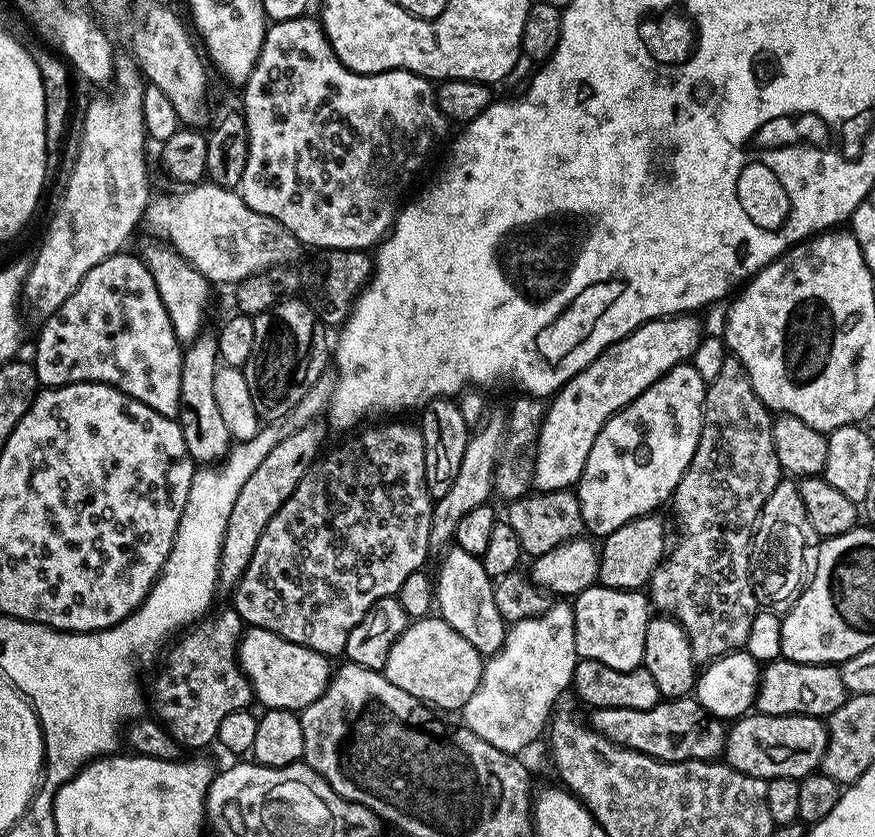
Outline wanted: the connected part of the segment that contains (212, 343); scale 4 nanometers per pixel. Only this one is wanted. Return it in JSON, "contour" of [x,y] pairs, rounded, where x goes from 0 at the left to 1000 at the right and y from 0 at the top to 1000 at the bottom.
{"contour":[[[246,400],[225,401],[209,417],[209,423],[206,481],[209,491],[215,491],[219,497],[207,496],[203,505],[208,523],[213,523],[213,538],[219,544],[221,551],[229,557],[242,557],[261,544],[262,534],[266,529],[263,514],[258,514],[258,503],[249,490],[249,479],[245,477],[245,447],[251,424]]]}

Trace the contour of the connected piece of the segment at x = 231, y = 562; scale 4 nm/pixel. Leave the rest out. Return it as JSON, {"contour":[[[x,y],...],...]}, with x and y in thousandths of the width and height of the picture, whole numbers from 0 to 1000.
{"contour":[[[369,505],[352,507],[349,511],[330,515],[329,520],[299,547],[295,562],[281,571],[281,581],[272,585],[272,595],[267,595],[267,609],[263,609],[263,624],[258,624],[258,633],[254,643],[254,657],[249,671],[249,691],[247,692],[253,708],[264,708],[270,697],[281,683],[286,667],[290,667],[290,652],[295,652],[295,643],[299,643],[299,633],[309,628],[309,619],[318,614],[318,609],[336,590],[341,576],[352,565],[367,544],[366,529],[370,526]]]}

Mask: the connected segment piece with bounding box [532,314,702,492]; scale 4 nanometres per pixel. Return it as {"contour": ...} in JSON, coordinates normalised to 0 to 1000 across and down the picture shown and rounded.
{"contour":[[[778,375],[739,382],[715,404],[698,411],[679,432],[674,432],[659,449],[651,452],[641,461],[640,467],[630,474],[622,502],[617,507],[617,523],[613,527],[611,538],[613,553],[608,556],[610,562],[608,577],[611,587],[632,588],[662,579],[663,568],[670,557],[670,547],[674,547],[674,533],[679,533],[679,523],[683,523],[690,505],[703,492],[709,492],[717,483],[725,480],[725,476],[733,473],[753,449],[765,444],[770,436],[785,431],[795,419],[795,412],[802,405],[800,387],[795,380],[791,375]]]}

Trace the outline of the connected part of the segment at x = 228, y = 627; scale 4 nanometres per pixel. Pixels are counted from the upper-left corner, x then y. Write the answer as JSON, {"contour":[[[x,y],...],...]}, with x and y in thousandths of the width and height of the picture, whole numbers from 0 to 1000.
{"contour":[[[265,724],[246,731],[216,749],[205,761],[207,765],[186,780],[187,795],[178,803],[174,832],[171,827],[173,845],[178,845],[177,859],[210,896],[246,890],[254,858],[280,849],[290,836],[272,787],[274,762],[281,754],[279,741]]]}

